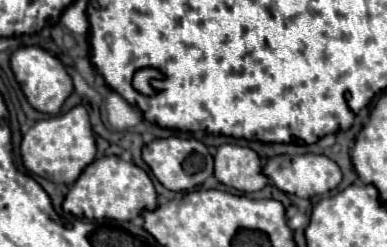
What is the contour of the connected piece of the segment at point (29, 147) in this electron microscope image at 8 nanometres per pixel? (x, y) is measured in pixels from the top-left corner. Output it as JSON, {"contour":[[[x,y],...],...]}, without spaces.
{"contour":[[[81,105],[73,107],[65,115],[55,115],[55,117],[37,121],[23,135],[23,141],[21,141],[21,157],[27,171],[43,179],[49,179],[53,183],[65,183],[65,185],[71,185],[79,177],[79,173],[95,159],[95,153],[97,149],[95,149],[95,137],[89,125],[89,115],[87,115],[87,109]]]}

